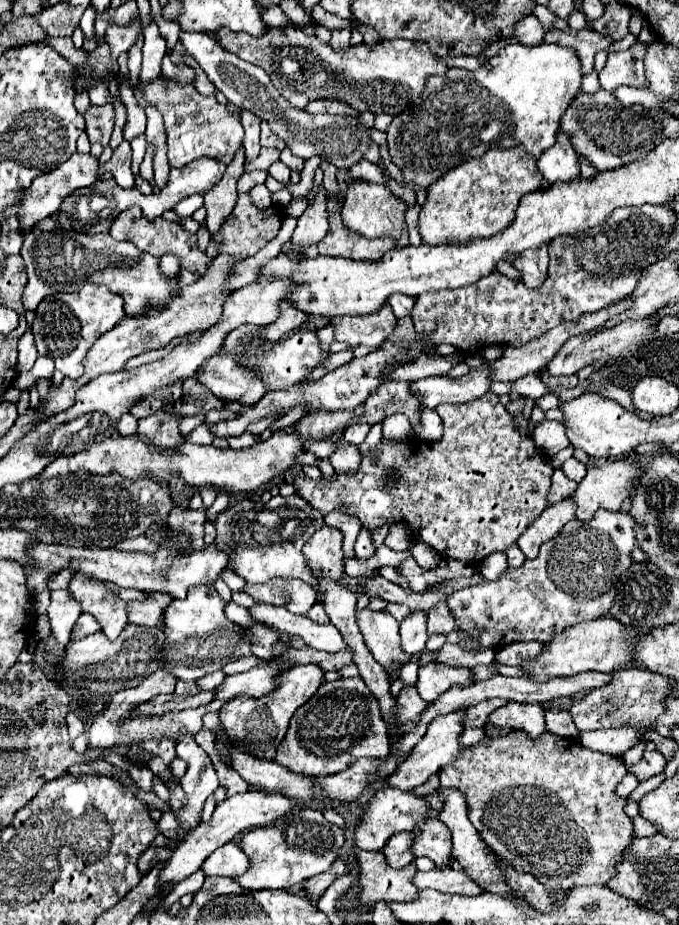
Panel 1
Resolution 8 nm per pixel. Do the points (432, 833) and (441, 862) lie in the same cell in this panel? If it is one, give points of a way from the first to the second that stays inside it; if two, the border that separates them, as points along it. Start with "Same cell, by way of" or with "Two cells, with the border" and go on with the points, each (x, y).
Same cell, by way of (428, 842)

